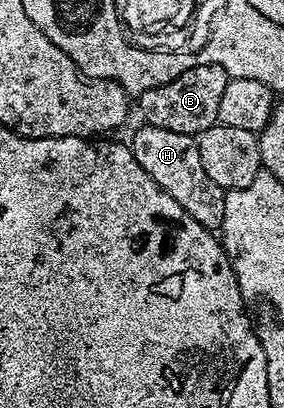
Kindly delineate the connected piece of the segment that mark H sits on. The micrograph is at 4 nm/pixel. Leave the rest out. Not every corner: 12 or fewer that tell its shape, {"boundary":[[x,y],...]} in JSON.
{"boundary":[[146,123],[129,140],[141,167],[215,231],[225,190],[192,134]]}

